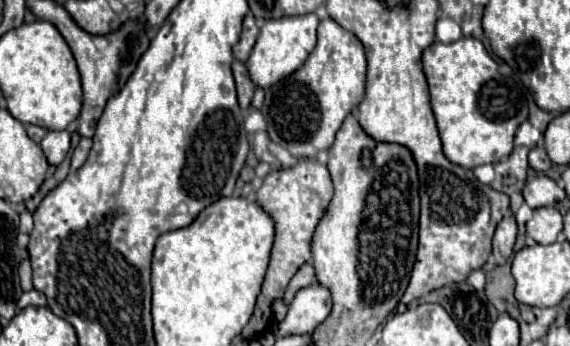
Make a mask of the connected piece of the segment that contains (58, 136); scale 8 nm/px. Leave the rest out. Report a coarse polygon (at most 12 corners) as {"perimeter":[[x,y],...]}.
{"perimeter":[[48,131],[42,151],[60,165],[70,149],[70,131]]}

